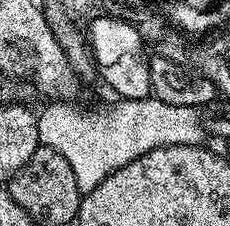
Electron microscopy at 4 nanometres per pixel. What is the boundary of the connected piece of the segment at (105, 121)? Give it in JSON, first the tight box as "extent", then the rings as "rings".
{"extent":[38,97,209,193],"rings":[[[154,97],[116,98],[114,102],[96,111],[82,111],[69,101],[51,101],[44,111],[38,112],[40,144],[57,149],[57,153],[69,161],[80,193],[97,189],[105,177],[153,149],[165,145],[200,145],[206,140],[203,138],[208,138],[209,132],[200,108],[165,105],[165,101]]]}

